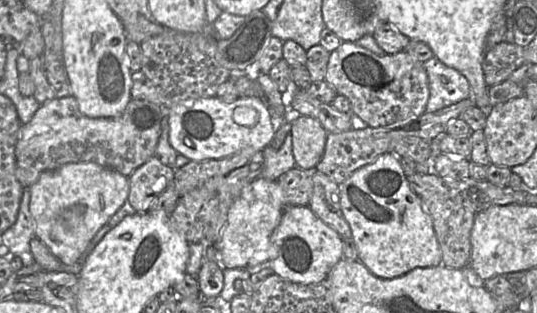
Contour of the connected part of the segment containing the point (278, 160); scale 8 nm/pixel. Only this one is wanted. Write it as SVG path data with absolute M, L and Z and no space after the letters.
M289 132L279 148L270 144L263 149L264 168L261 177L271 181L278 178L295 167L295 158L292 150L292 135Z

